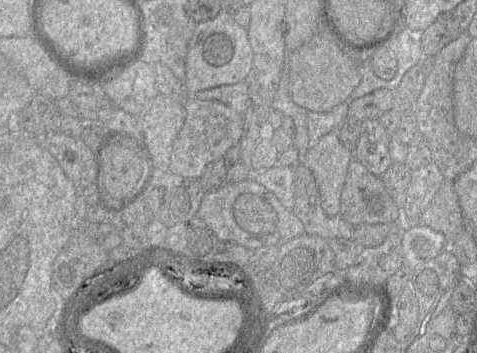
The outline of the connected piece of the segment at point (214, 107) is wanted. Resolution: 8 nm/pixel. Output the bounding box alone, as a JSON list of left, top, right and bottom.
[169,94,243,179]

